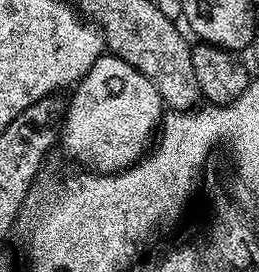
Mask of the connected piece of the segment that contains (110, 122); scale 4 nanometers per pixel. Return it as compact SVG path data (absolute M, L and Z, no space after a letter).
M103 54L72 92L59 133L60 147L65 147L71 159L95 172L114 173L131 167L145 155L163 119L156 84L118 56Z

